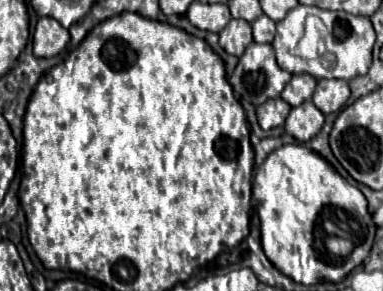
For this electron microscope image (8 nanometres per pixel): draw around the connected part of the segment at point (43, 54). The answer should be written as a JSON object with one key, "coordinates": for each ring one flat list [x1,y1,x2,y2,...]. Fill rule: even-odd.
{"coordinates":[[39,18,33,34,33,54,37,58,49,58,59,54,69,43,68,29,63,28,53,18]]}

